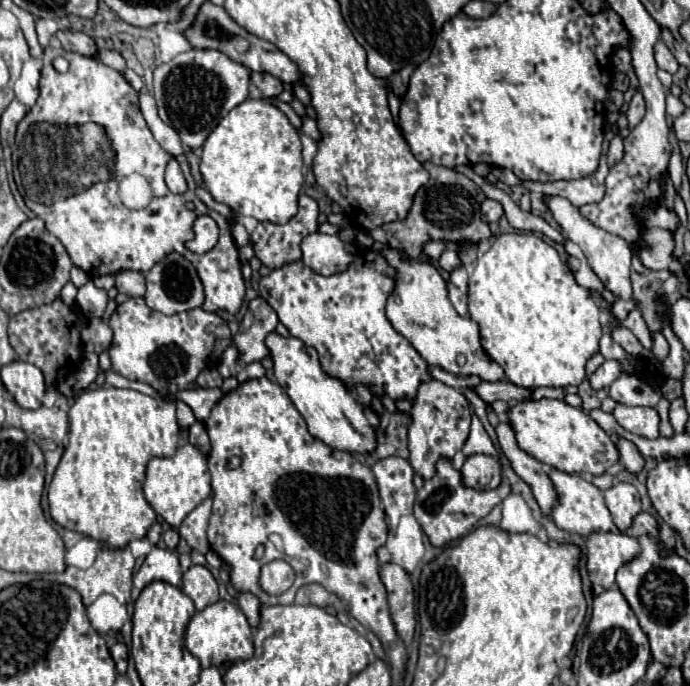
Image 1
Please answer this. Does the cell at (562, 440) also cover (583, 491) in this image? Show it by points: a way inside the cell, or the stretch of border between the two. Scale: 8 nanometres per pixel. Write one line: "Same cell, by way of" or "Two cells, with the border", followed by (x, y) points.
Two cells, with the border (547, 468), (557, 469), (561, 472), (566, 472), (567, 474), (584, 475), (584, 477), (590, 479)

